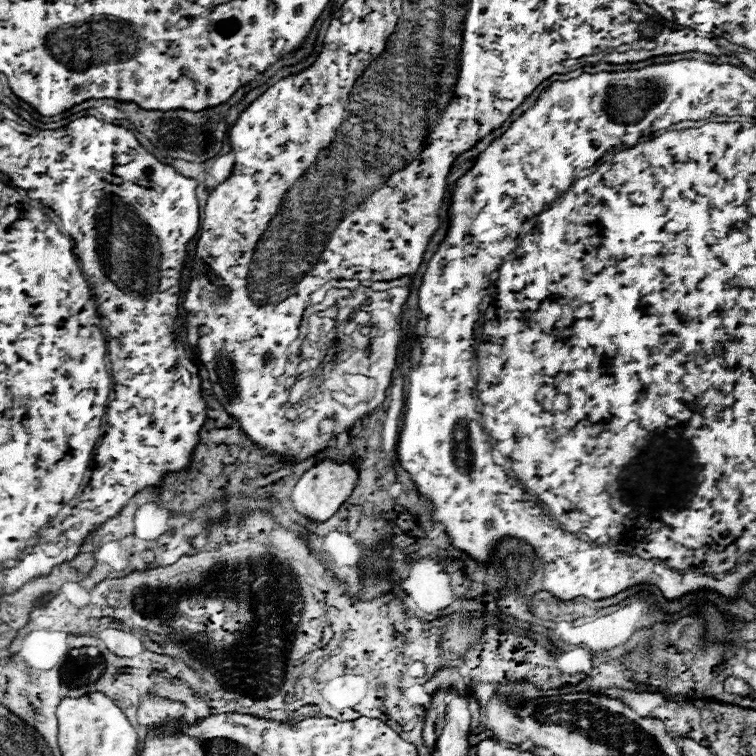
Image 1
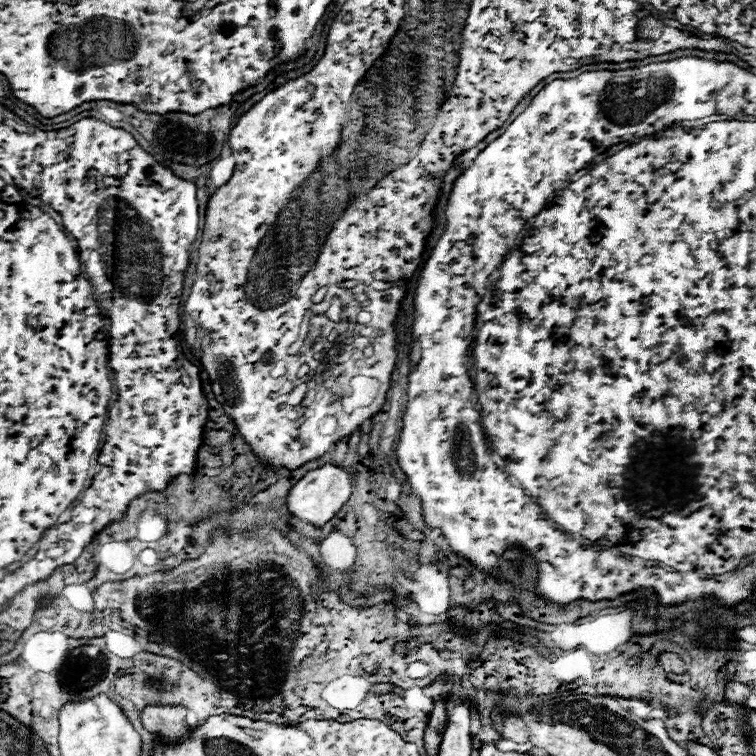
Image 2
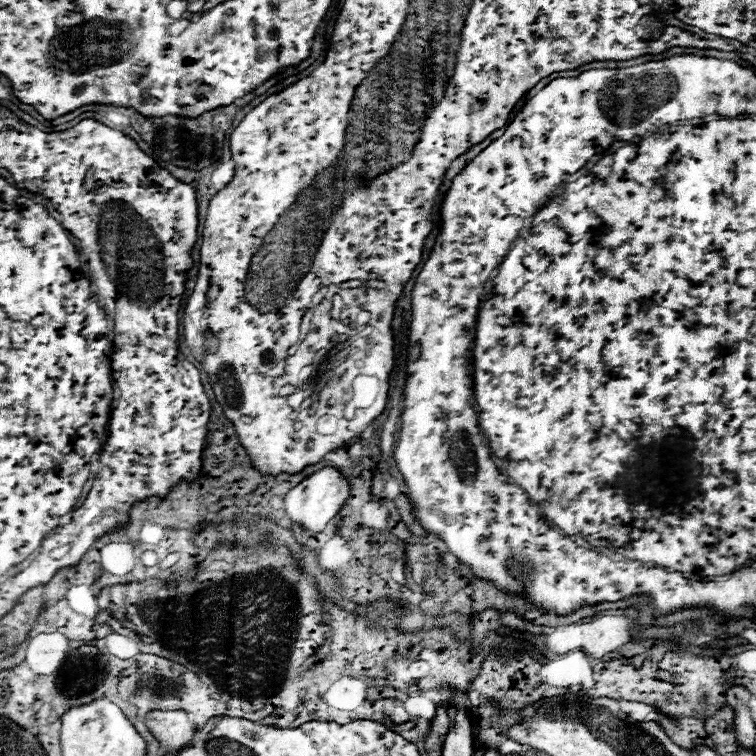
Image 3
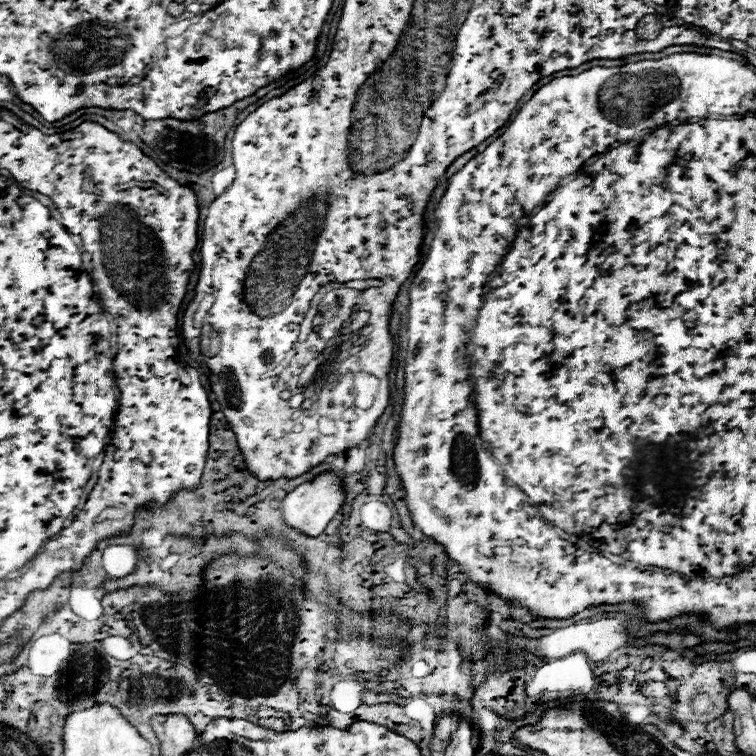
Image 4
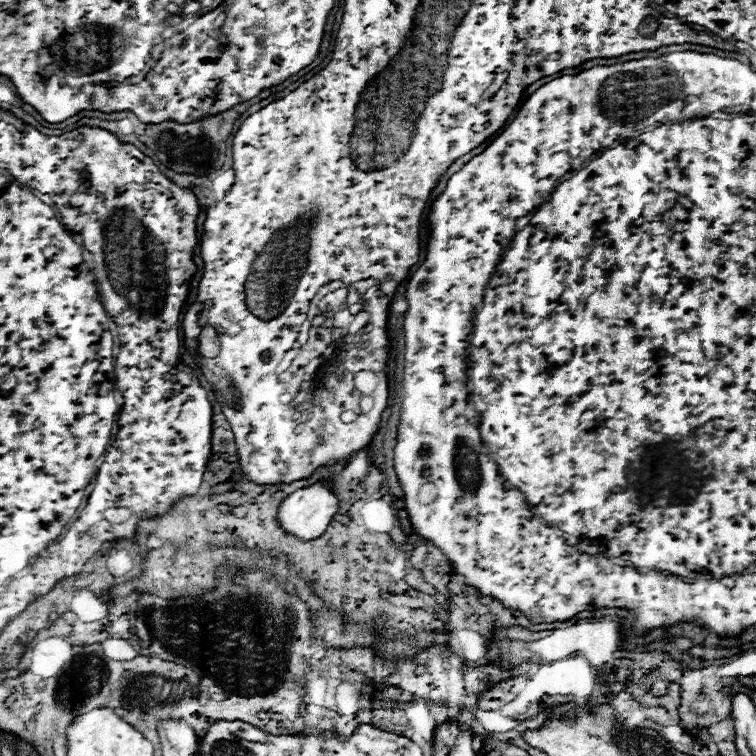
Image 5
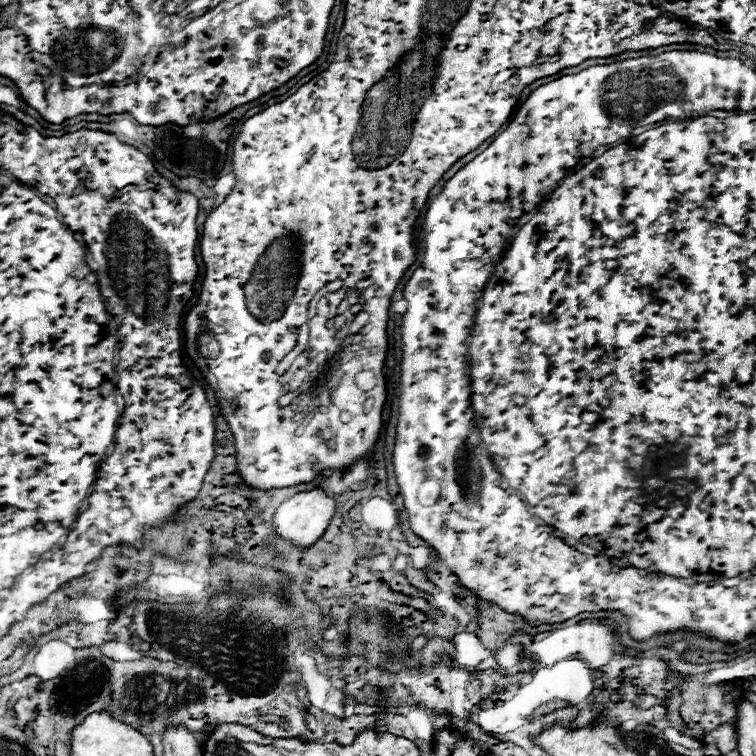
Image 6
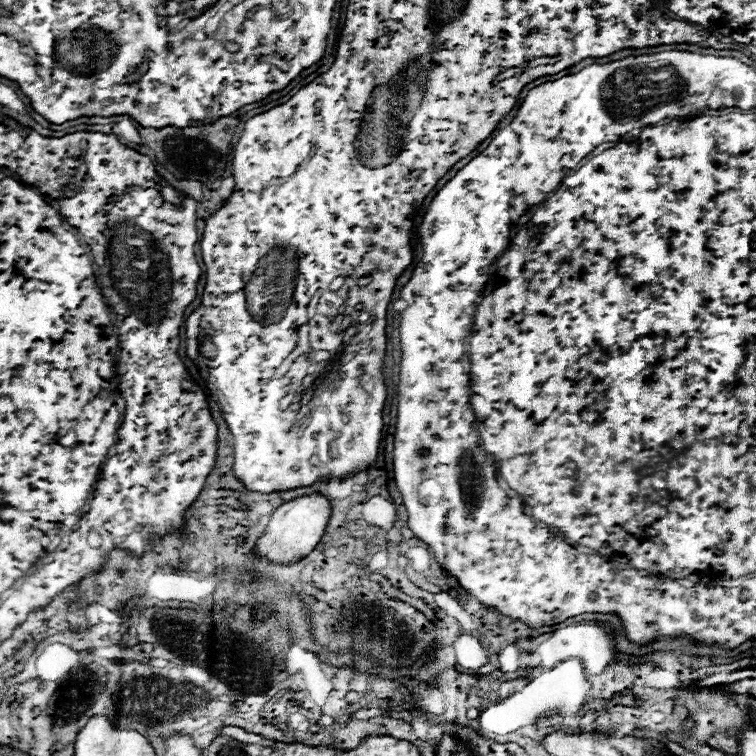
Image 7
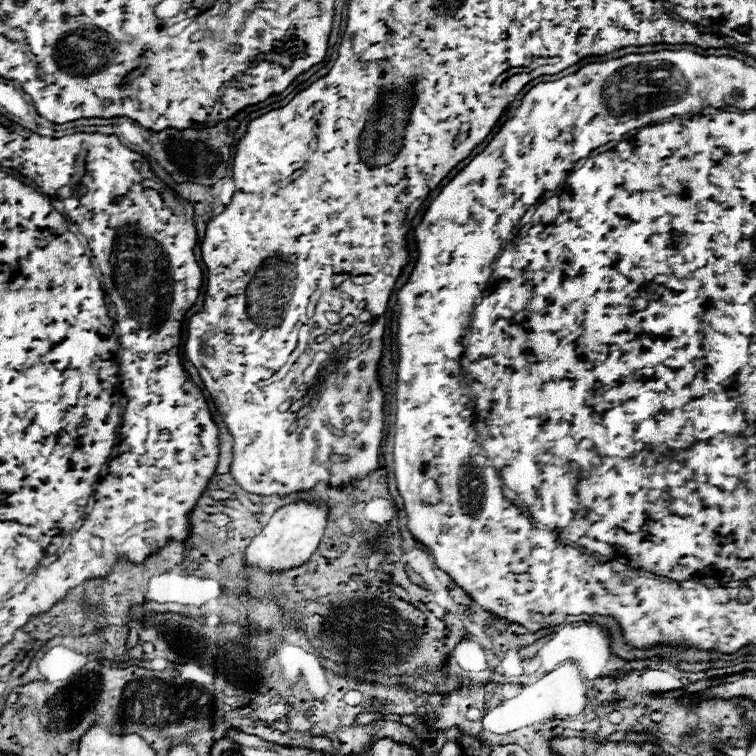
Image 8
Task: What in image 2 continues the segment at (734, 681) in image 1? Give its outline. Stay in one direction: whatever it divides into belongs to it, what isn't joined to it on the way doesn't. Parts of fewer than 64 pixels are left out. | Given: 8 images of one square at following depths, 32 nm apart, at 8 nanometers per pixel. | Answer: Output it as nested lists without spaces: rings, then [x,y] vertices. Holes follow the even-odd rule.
[[[728,682],[726,686],[726,702],[730,706],[738,706],[742,710],[746,710],[744,702],[750,698],[750,688],[740,684],[740,682]]]

